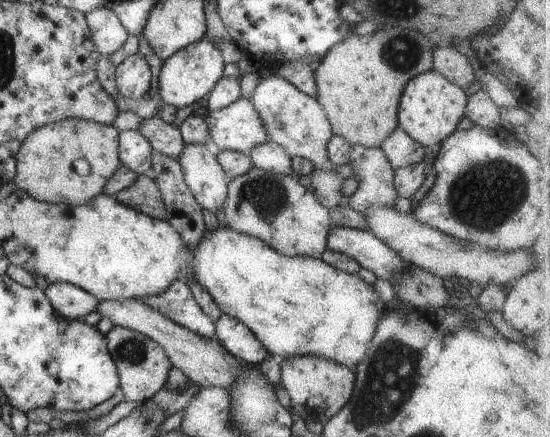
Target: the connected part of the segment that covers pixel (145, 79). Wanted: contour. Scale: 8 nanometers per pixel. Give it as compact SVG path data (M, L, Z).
M141 54L126 58L115 66L115 82L120 96L139 100L151 87L152 72Z

